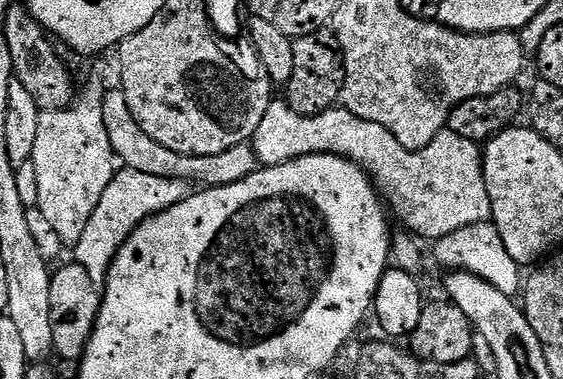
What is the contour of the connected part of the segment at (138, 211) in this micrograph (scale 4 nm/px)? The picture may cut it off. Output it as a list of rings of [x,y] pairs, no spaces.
[[[123,167],[115,172],[112,182],[100,197],[88,226],[84,229],[77,244],[73,245],[73,259],[84,270],[88,270],[88,278],[99,286],[105,285],[106,275],[120,246],[150,216],[160,214],[172,206],[176,206],[188,195],[188,185],[184,180],[172,178],[156,178],[156,174],[140,174],[140,170]]]

